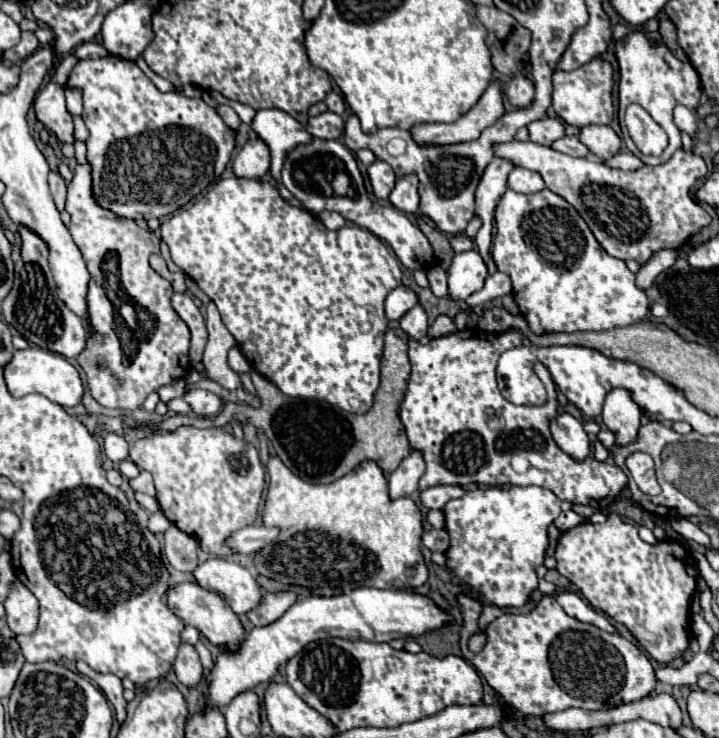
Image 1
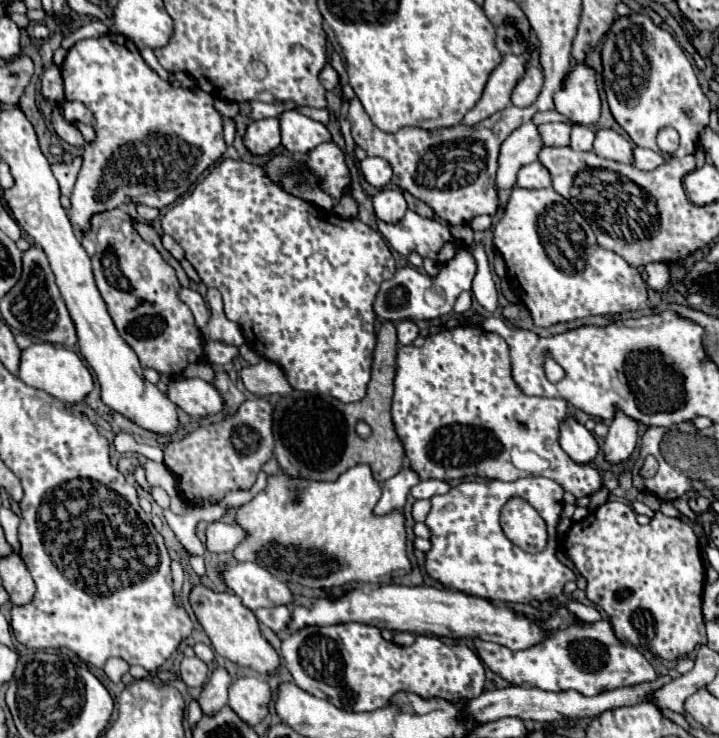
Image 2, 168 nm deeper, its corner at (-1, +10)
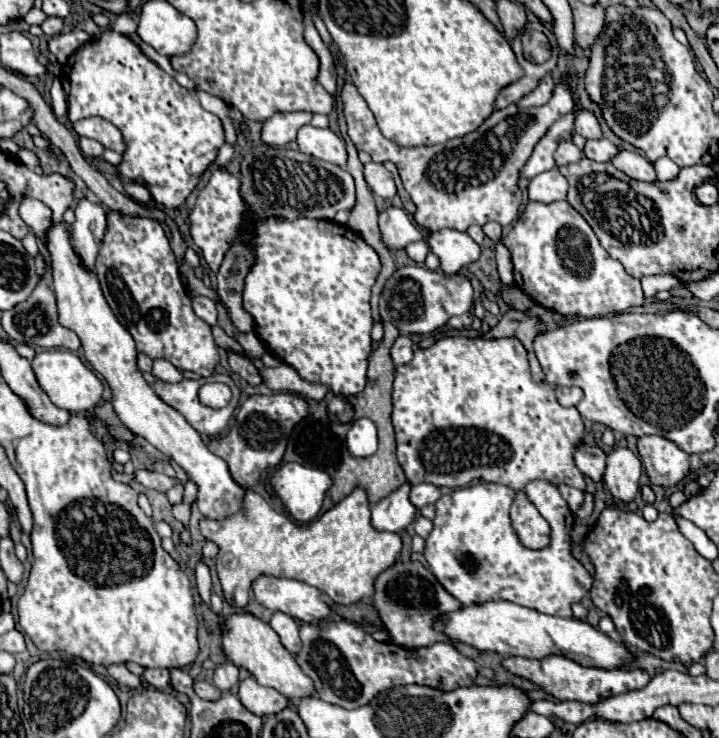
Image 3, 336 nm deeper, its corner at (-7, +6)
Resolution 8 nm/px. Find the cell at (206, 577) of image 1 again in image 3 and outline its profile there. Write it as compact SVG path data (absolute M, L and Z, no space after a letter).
M260 576L252 584L252 592L256 602L260 602L262 606L274 612L284 612L300 622L312 624L328 620L332 616L332 608L324 600L322 592L298 580Z

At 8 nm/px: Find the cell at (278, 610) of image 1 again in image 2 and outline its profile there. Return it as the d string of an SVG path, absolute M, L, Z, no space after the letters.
M276 606L276 608L258 608L254 610L256 618L266 624L274 634L284 634L286 624L290 620L290 608L288 606Z

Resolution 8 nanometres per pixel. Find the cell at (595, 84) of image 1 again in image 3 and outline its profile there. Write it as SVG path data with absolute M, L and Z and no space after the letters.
M576 110L576 134L584 136L586 140L598 140L602 138L600 124L592 112Z

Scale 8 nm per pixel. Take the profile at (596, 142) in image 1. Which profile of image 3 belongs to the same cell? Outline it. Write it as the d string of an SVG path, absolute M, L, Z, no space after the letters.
M620 150L618 156L612 158L612 164L624 172L626 176L630 176L632 180L640 180L640 182L656 182L656 172L654 166L638 152L628 152L628 150Z

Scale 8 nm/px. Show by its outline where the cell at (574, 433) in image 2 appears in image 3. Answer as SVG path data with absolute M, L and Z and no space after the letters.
M578 444L574 450L574 462L580 468L580 472L594 482L600 482L606 468L606 454L598 446L586 446Z

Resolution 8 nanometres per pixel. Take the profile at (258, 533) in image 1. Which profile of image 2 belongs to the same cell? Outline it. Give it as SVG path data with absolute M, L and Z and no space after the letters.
M212 522L206 528L206 546L210 552L232 552L236 544L240 544L248 536L244 528L238 524L226 524L226 522Z

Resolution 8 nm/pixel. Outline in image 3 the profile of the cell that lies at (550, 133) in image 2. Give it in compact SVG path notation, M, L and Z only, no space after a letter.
M562 142L554 154L554 160L556 160L556 166L566 166L566 164L574 164L582 158L580 150L576 148L574 142Z

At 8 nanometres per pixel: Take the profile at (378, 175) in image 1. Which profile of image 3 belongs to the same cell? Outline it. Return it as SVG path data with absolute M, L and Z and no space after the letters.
M370 162L364 166L364 178L370 186L370 190L376 194L376 196L382 196L386 200L394 198L396 196L396 182L394 182L394 176L390 170L386 170L384 164L376 164L376 162Z

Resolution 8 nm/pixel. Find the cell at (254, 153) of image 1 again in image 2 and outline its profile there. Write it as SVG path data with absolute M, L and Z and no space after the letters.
M276 118L256 120L244 134L244 146L252 156L266 156L280 146L280 124Z

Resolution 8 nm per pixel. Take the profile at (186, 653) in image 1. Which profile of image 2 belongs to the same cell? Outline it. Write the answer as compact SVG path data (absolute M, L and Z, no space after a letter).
M184 656L184 660L180 662L180 676L186 686L202 688L208 678L208 664L198 656Z

